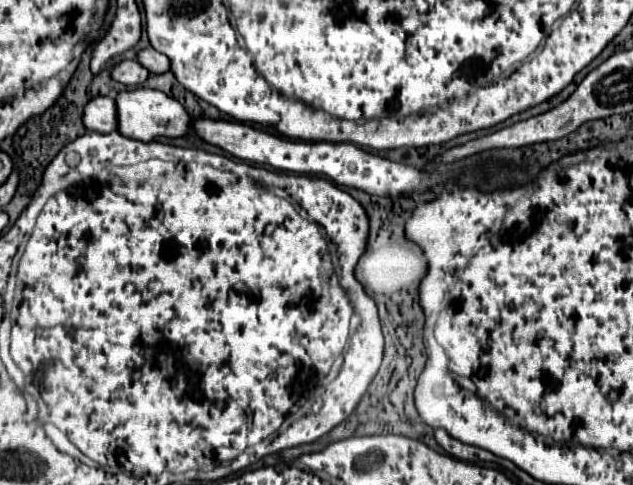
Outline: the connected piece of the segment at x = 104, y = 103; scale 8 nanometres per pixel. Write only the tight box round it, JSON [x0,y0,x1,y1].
[82,95,116,133]

